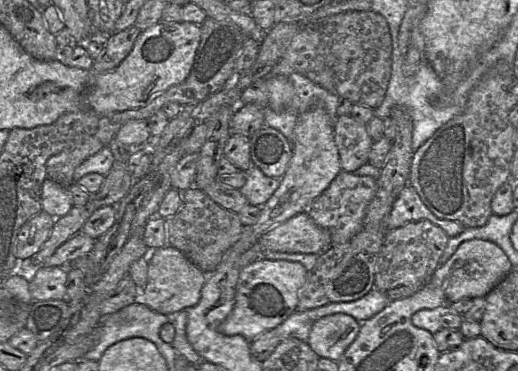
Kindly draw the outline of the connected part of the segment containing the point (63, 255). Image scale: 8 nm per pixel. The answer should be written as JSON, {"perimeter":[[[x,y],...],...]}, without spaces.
{"perimeter":[[[76,233],[66,238],[43,262],[36,262],[40,267],[70,267],[70,263],[77,258],[86,256],[93,248],[95,240],[83,233]]]}

